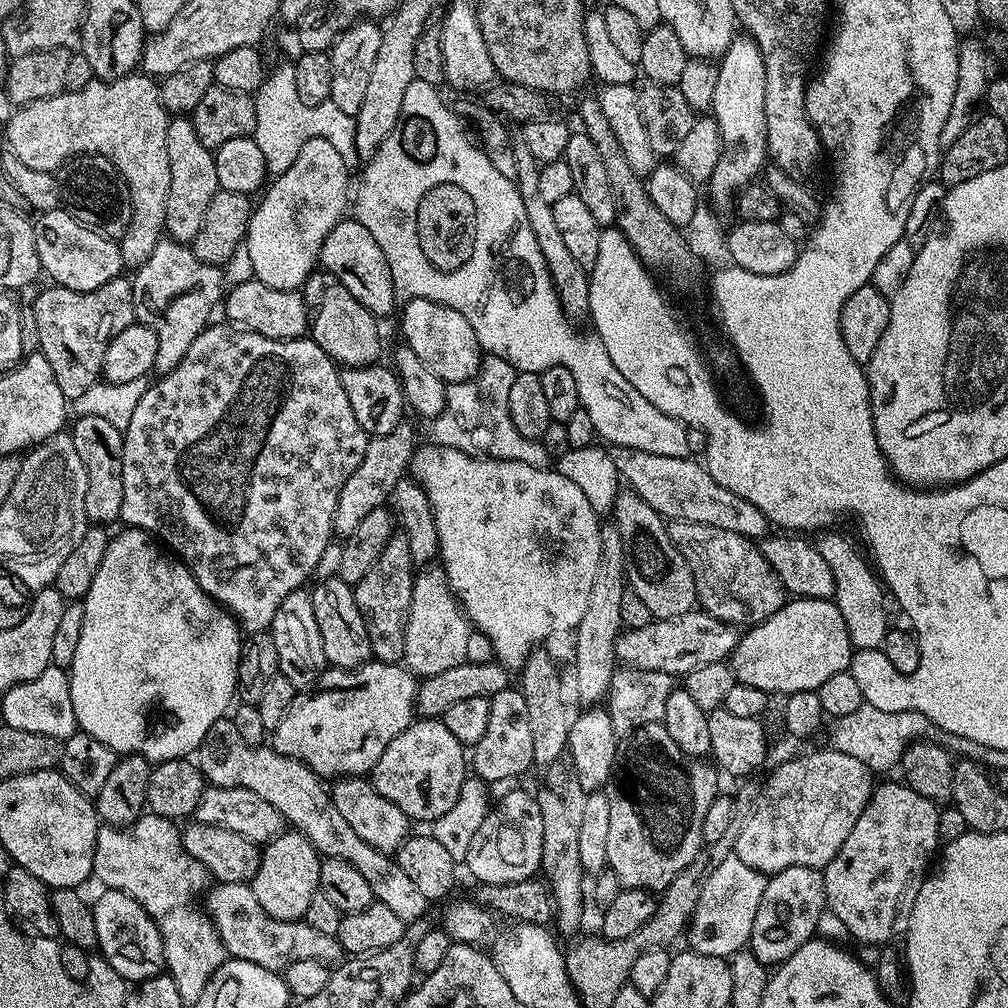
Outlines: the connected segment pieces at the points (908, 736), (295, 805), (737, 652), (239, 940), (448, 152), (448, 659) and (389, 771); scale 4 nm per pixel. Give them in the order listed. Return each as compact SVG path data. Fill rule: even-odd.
M867 706L854 710L854 714L849 716L839 717L835 724L836 729L832 732L831 747L842 754L850 754L850 758L858 758L858 762L862 762L876 774L886 771L887 768L894 767L895 764L897 767L901 763L905 748L917 738L927 737L924 735L930 731L928 720L920 712L883 712L877 708Z
M225 718L210 726L206 738L202 738L194 753L194 763L209 785L254 790L254 794L266 798L266 802L270 802L270 806L274 806L295 831L315 846L321 857L342 858L350 862L354 870L366 878L373 901L387 906L391 912L398 914L398 918L411 922L429 915L430 901L426 894L418 891L418 886L414 886L406 870L402 870L402 866L398 866L389 853L374 850L370 842L362 842L362 838L358 838L355 830L346 823L346 818L342 818L325 781L310 771L301 760L278 754L271 746L248 744L246 738L238 734L235 719Z
M792 598L778 609L773 616L767 616L761 624L753 624L748 632L736 641L736 648L730 657L732 673L741 684L758 686L758 690L775 694L789 692L814 692L831 678L833 674L849 671L854 653L847 633L846 622L836 603L831 599L810 600L807 598Z
M217 883L215 887L207 893L207 911L229 957L254 962L254 966L266 966L271 972L280 972L286 966L290 966L290 962L313 960L332 966L341 959L342 949L334 936L314 930L314 926L307 924L304 919L270 918L270 914L262 910L258 898L254 898L251 883Z
M417 79L412 81L412 86L406 90L402 114L398 118L393 132L386 138L386 142L379 152L367 161L365 168L368 169L365 170L364 177L360 180L360 189L357 192L355 189L354 192L354 208L356 204L354 219L358 222L368 220L367 226L374 226L376 222L424 222L420 228L416 228L414 232L402 236L398 242L382 246L382 248L392 248L392 252L402 252L388 263L390 274L396 282L397 289L402 290L403 295L405 292L405 297L428 297L436 303L441 303L442 306L450 306L450 310L458 310L458 314L465 316L470 322L470 326L474 326L474 334L478 338L481 349L487 350L491 355L502 358L506 362L510 362L517 372L541 373L545 372L550 366L566 366L566 370L570 370L570 374L574 374L574 382L578 382L580 406L586 410L586 414L590 414L590 418L594 422L594 430L601 441L608 440L609 445L630 447L636 451L658 454L666 458L682 459L687 457L689 455L686 446L688 428L681 421L675 420L673 416L668 416L662 410L658 410L658 406L651 404L634 386L630 386L630 382L626 382L626 378L622 376L618 366L614 366L614 362L610 360L610 354L606 350L606 346L599 338L587 340L582 333L575 332L572 329L572 324L568 321L570 319L569 313L556 292L548 263L542 254L542 246L538 244L538 238L535 237L534 230L530 228L530 218L527 217L526 206L517 181L503 177L494 168L485 149L476 140L477 145L468 137L468 132L464 129L465 121L452 108L448 109L447 102L442 97L436 96L436 92L437 89L426 82Z
M428 566L424 572L415 577L412 581L412 605L408 615L408 625L406 626L406 650L404 651L403 665L417 678L427 678L434 674L442 674L442 670L450 670L453 666L458 666L466 661L466 638L470 631L470 621L464 615L460 601L456 599L452 592L452 587L448 584L448 579L443 567Z
M436 718L417 719L402 734L398 734L382 750L382 758L372 767L370 779L382 798L390 798L398 810L408 816L409 821L437 820L454 802L466 779L466 748L446 730ZM465 768L465 772L464 772Z

